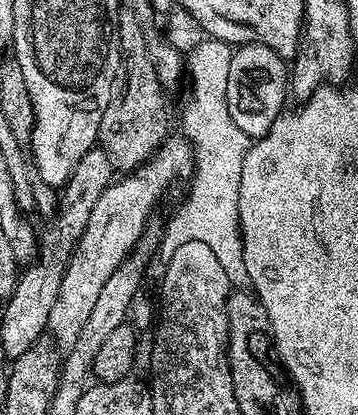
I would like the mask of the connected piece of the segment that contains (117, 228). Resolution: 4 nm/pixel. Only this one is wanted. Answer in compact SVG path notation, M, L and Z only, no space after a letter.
M174 135L146 164L119 176L102 192L100 199L96 199L96 207L92 207L92 215L88 215L88 227L84 227L84 235L80 235L78 246L66 265L64 279L60 279L60 295L56 295L56 304L50 316L49 332L54 332L53 340L61 348L63 345L63 350L69 351L80 331L84 331L84 323L88 323L88 317L96 307L96 299L100 299L100 291L104 291L104 283L108 283L108 275L112 275L112 271L116 271L116 267L120 267L143 240L142 232L158 200L169 191L170 184L177 177L189 178L193 171L193 146L185 136Z

